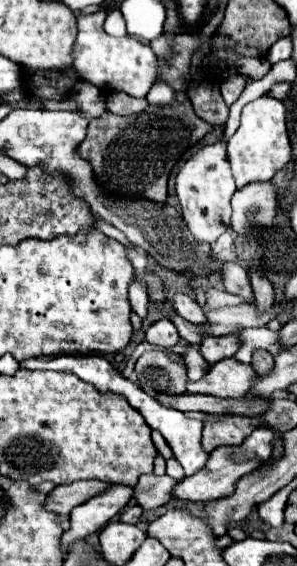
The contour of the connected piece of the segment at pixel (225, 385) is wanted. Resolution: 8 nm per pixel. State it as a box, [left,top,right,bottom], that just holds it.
[187,359,255,397]

